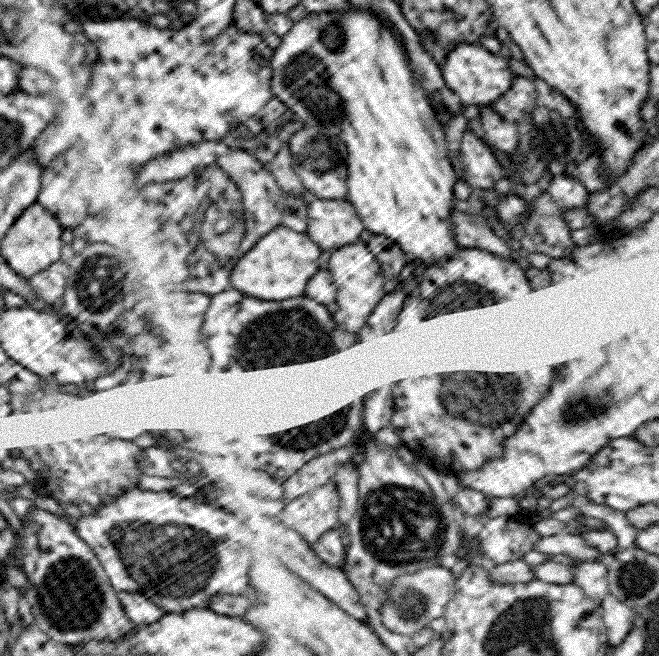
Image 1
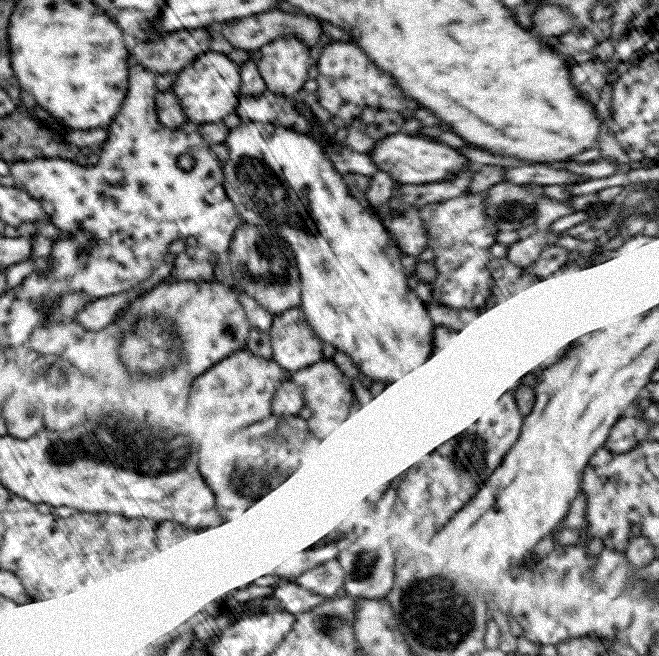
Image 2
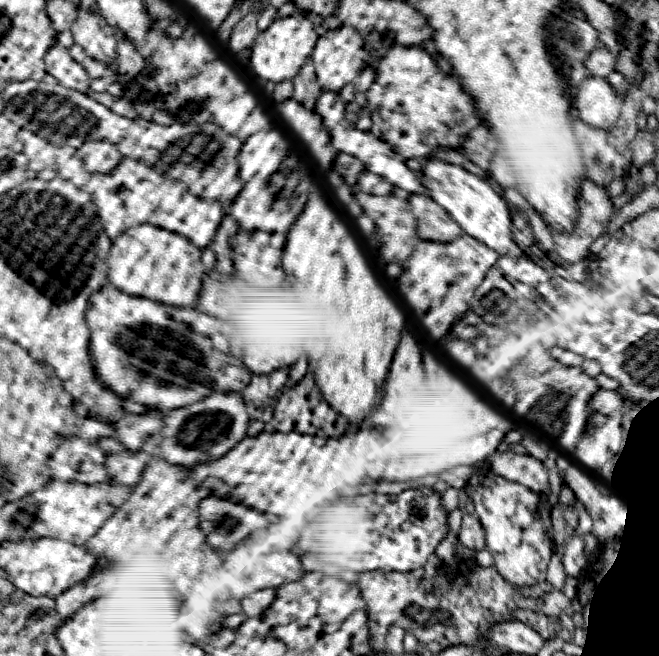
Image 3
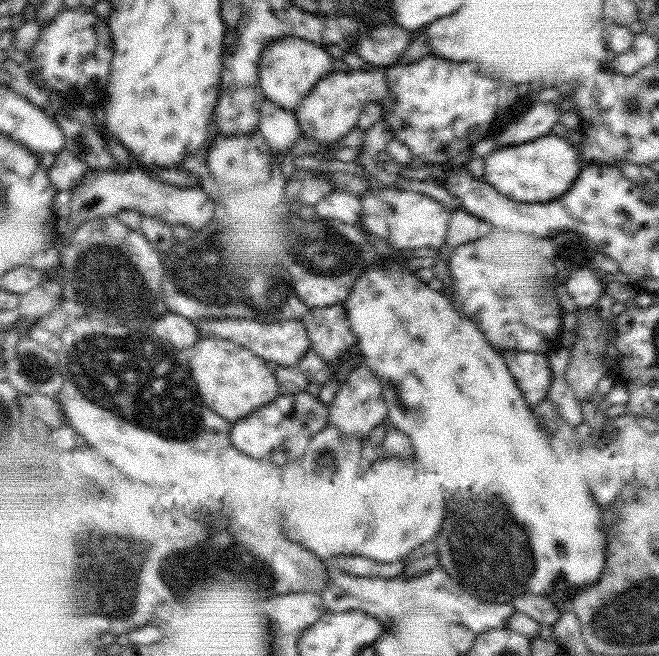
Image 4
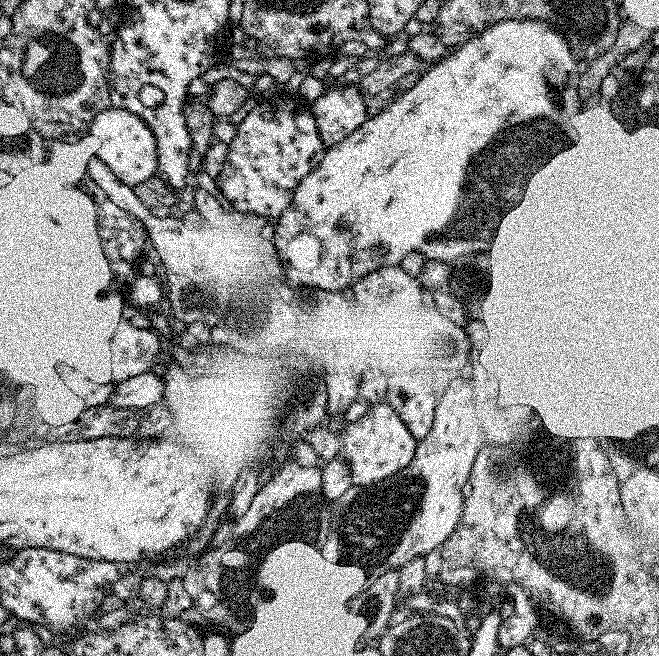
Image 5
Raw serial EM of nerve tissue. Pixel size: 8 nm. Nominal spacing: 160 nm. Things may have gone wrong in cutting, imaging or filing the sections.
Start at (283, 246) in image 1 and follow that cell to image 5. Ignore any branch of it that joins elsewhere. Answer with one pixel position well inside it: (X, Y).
(379, 445)

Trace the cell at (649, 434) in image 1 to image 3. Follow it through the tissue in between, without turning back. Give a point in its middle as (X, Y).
(526, 470)

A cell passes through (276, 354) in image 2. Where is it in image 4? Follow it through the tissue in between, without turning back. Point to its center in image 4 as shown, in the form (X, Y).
(326, 328)

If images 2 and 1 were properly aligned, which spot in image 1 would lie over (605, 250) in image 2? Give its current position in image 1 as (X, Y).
(657, 214)

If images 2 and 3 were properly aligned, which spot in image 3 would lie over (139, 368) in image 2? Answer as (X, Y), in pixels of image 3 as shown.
(90, 193)

